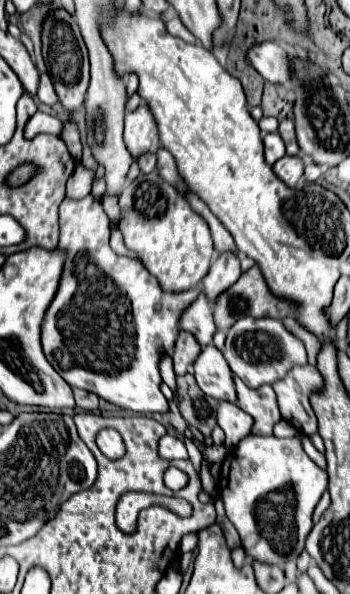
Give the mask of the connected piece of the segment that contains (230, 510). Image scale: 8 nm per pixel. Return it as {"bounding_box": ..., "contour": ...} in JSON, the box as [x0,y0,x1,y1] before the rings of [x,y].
{"bounding_box":[219,435,327,565],"contour":[[[249,435],[223,461],[219,475],[219,495],[227,519],[241,535],[245,553],[275,565],[297,559],[303,551],[305,537],[313,527],[313,509],[325,489],[327,471],[305,455],[299,435],[291,439]]]}

